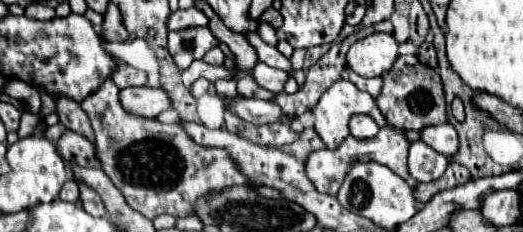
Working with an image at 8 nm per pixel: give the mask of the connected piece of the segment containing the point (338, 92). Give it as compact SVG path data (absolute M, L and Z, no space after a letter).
M340 79L336 81L328 91L324 91L324 95L320 97L320 101L316 103L316 107L312 109L314 113L314 129L318 133L318 137L324 141L324 145L328 149L336 149L340 147L340 143L348 137L348 121L352 115L356 113L366 113L366 115L372 115L374 121L380 125L380 127L386 127L388 121L384 119L384 115L380 113L376 101L370 97L370 93L366 91L360 91L354 83L350 83L348 79Z

